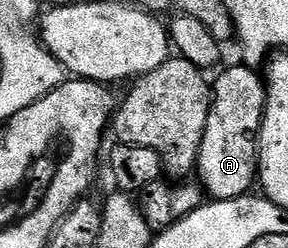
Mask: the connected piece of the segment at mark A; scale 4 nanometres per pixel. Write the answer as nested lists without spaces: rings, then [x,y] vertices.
[[[236,63],[232,69],[225,70],[219,78],[214,78],[209,123],[205,127],[205,139],[201,143],[197,166],[197,177],[200,177],[198,180],[208,198],[228,201],[252,192],[251,184],[254,186],[257,181],[257,134],[263,125],[263,112],[266,106],[267,86],[264,78],[256,70]]]

